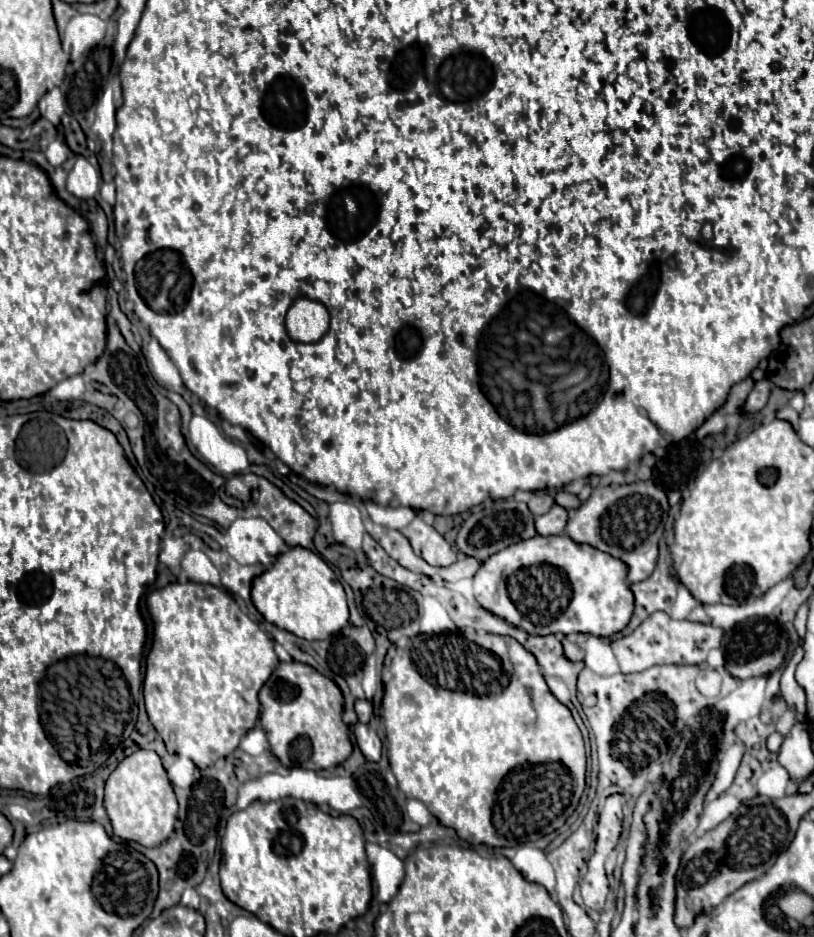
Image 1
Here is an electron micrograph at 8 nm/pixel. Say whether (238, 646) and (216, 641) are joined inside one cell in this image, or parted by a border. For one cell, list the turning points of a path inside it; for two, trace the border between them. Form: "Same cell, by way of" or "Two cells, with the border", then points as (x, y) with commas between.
Same cell, by way of (225, 642)

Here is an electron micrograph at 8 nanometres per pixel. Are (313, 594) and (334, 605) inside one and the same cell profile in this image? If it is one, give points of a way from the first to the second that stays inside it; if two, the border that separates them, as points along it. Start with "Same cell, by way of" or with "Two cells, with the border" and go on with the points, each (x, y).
Same cell, by way of (329, 608)

